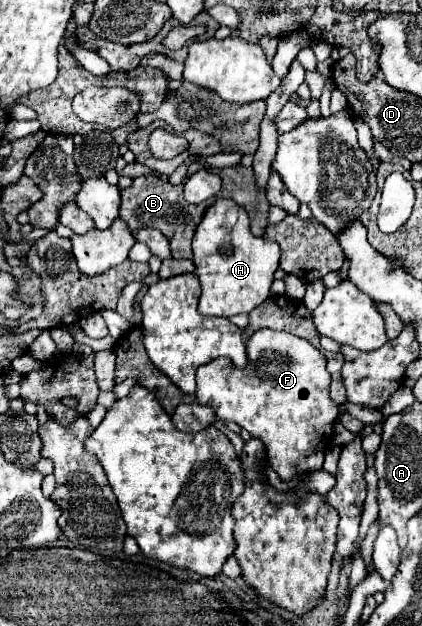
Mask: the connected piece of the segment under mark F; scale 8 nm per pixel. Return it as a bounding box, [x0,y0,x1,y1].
[196,329,337,481]

